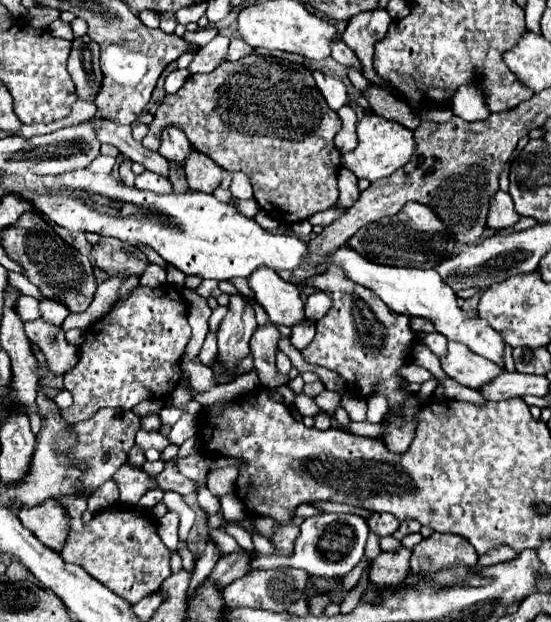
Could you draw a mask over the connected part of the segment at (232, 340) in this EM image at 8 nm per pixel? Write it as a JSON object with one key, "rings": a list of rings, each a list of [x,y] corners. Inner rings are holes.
{"rings":[[[242,293],[230,295],[228,313],[218,329],[218,353],[228,371],[234,371],[238,361],[250,353],[250,337],[256,331],[252,305]]]}

